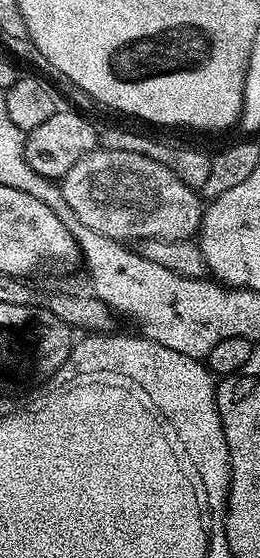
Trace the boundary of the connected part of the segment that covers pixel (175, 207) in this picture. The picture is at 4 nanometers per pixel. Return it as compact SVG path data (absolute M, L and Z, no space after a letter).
M96 147L92 153L81 155L81 159L73 163L73 167L61 179L61 188L69 207L73 207L73 215L77 215L85 227L93 227L93 231L114 241L146 243L191 239L198 234L203 221L205 205L200 194L177 179L169 167L133 151Z

